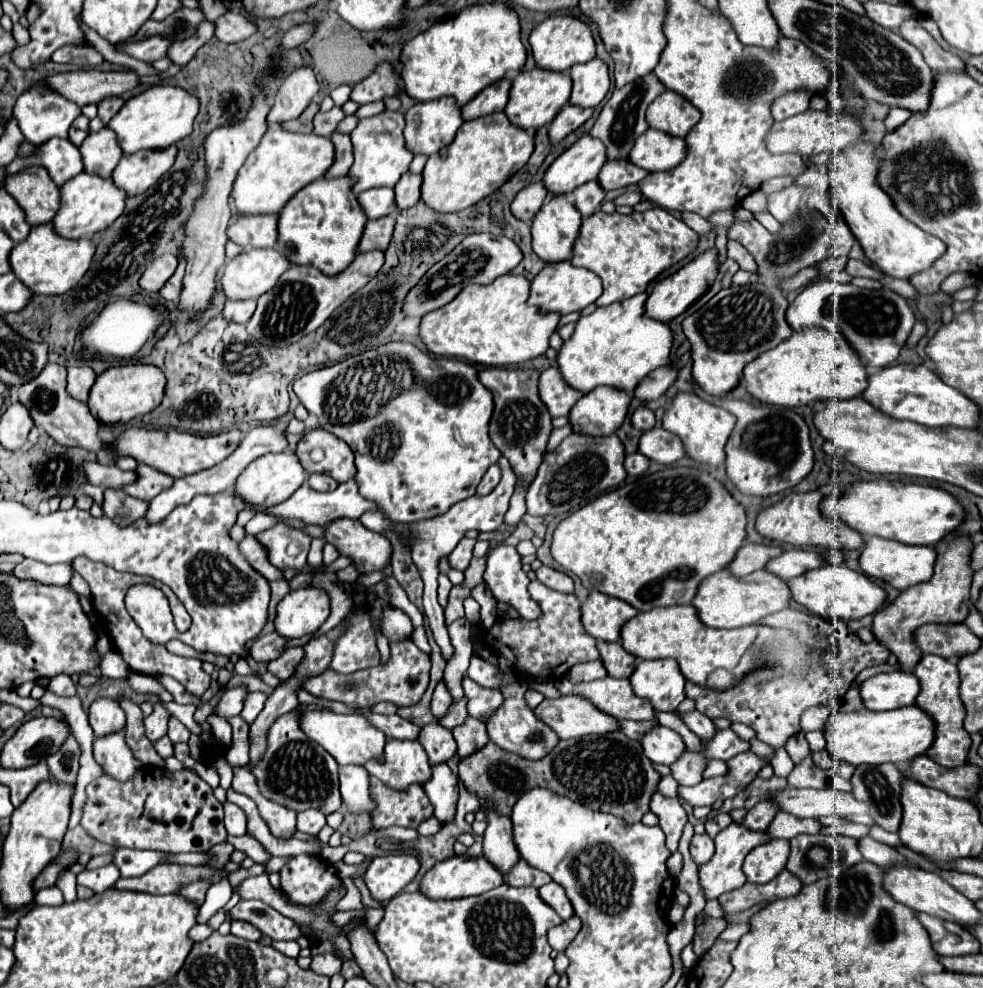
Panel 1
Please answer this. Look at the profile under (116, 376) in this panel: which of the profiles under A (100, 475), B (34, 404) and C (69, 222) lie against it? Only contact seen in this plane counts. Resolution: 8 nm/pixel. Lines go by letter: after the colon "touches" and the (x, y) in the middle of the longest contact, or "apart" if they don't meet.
A: apart
B: touches (92, 414)
C: apart

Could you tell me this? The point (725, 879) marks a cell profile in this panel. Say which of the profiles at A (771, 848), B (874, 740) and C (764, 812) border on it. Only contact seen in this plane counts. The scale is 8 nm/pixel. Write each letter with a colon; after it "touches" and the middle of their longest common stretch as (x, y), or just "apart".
A: touches (746, 856)
B: apart
C: touches (751, 830)

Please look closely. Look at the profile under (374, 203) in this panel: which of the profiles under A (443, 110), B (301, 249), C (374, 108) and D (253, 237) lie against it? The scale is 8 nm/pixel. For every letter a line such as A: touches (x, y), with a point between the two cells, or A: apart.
A: apart
B: touches (361, 207)
C: apart
D: apart

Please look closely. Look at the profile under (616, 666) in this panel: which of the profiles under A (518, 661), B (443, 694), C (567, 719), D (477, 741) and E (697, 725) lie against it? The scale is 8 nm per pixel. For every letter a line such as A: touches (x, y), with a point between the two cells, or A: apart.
A: touches (597, 649)
B: apart
C: apart
D: apart
E: apart

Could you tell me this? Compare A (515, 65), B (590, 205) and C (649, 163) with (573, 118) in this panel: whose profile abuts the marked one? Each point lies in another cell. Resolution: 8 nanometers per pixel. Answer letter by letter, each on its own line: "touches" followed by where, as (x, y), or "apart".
A: apart
B: apart
C: apart

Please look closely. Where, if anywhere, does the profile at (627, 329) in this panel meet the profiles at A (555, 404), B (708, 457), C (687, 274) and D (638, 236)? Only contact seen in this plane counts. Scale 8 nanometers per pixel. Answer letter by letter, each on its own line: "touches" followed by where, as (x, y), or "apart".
A: touches (566, 381)
B: apart
C: touches (647, 315)
D: touches (622, 301)

